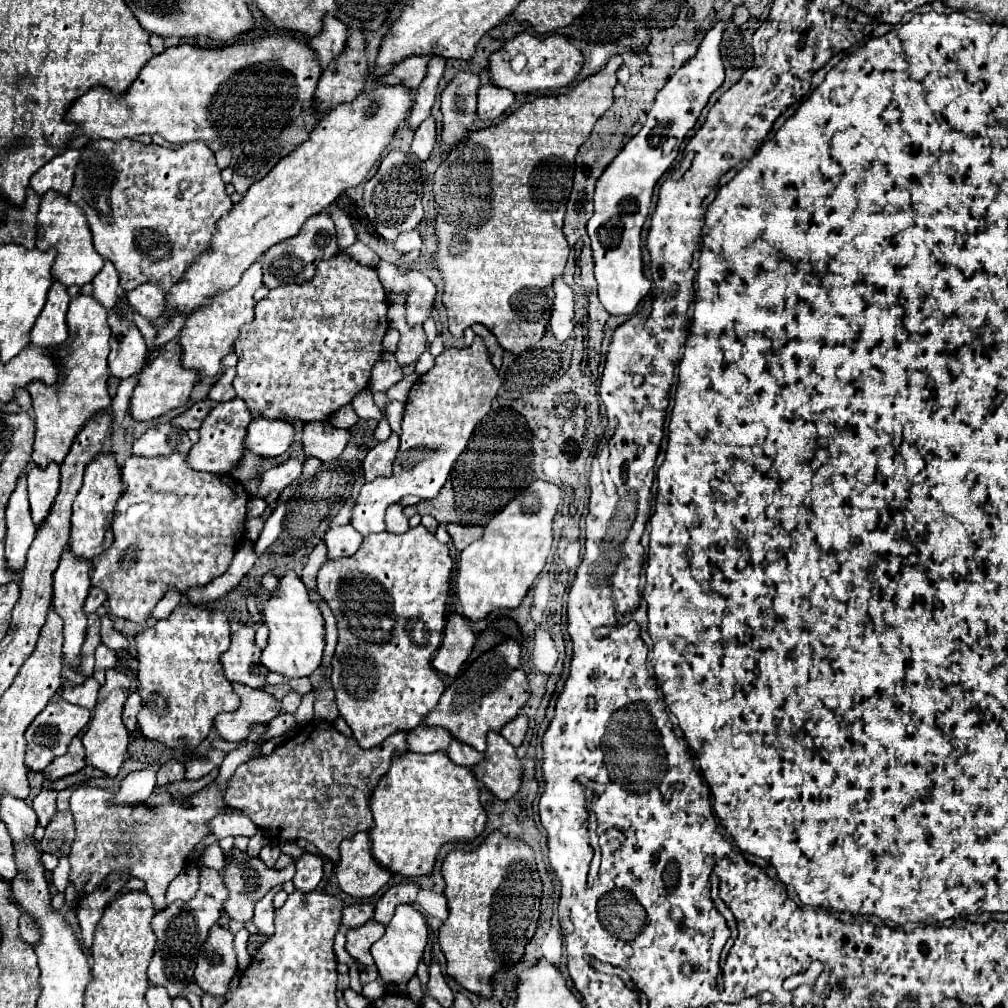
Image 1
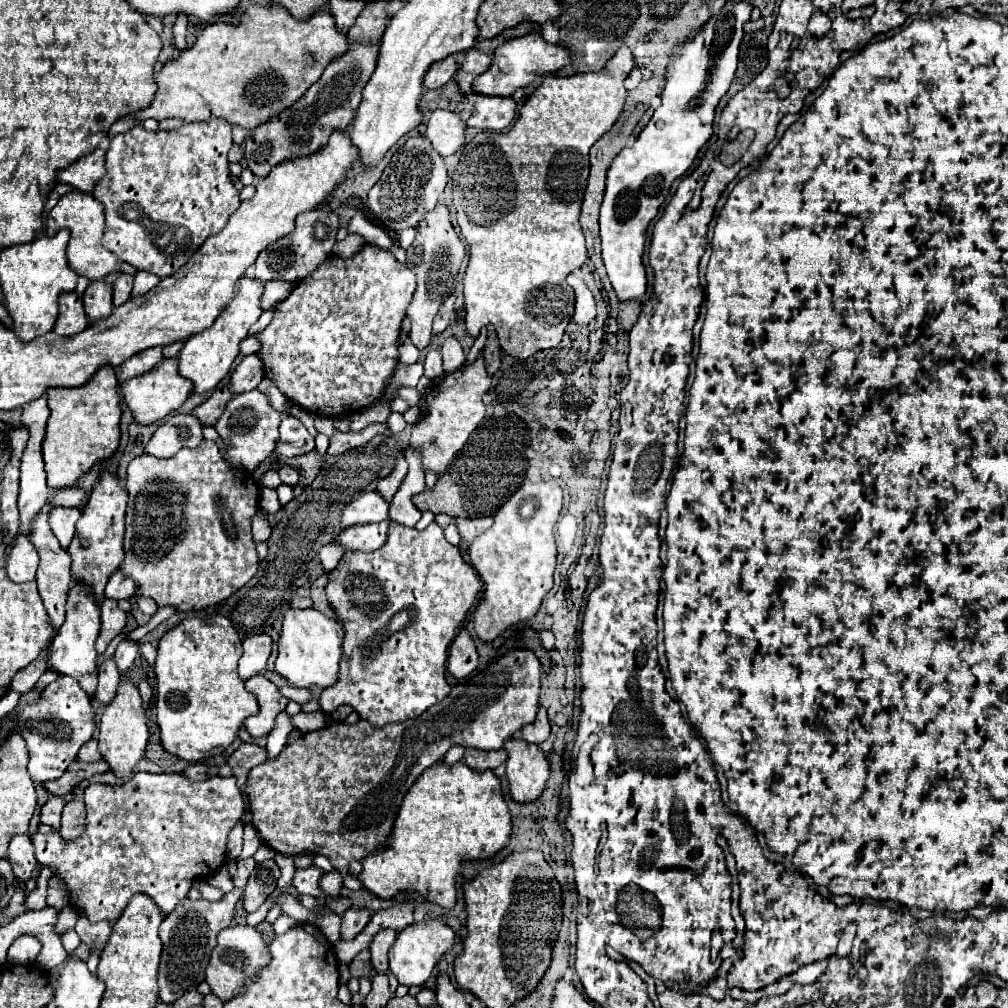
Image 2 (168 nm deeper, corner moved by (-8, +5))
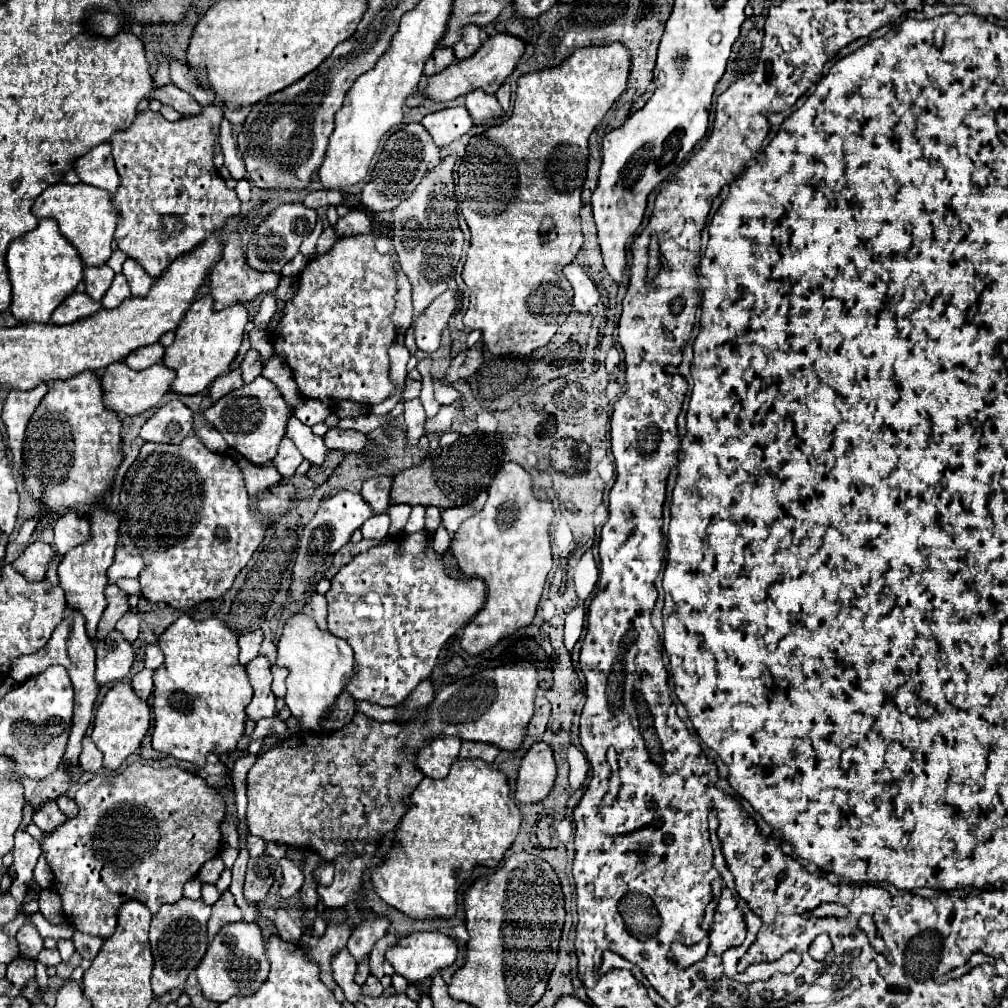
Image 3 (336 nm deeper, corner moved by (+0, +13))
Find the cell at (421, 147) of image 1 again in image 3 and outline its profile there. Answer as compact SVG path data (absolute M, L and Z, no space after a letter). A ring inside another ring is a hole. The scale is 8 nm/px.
M448 107L428 113L422 119L422 125L432 135L436 147L444 147L462 137L472 127L472 117L468 115L466 107Z

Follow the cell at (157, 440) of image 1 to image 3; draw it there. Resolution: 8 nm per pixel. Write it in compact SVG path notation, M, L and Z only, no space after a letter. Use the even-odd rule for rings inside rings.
M180 399L168 401L142 427L140 437L154 443L180 443L192 429L192 409Z

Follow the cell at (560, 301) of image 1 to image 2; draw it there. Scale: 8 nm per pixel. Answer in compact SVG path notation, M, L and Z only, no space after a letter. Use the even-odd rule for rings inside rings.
M570 273L568 275L568 285L576 291L576 311L574 311L574 321L578 325L588 325L594 317L596 317L596 301L594 301L594 295L592 291L586 287L586 283Z

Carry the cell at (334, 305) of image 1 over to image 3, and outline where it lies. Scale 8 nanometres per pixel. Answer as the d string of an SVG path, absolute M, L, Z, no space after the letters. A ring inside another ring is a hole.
M374 235L340 237L328 253L308 261L304 271L298 275L294 297L284 303L282 317L278 319L276 329L270 331L272 347L292 369L292 377L302 397L320 399L328 407L336 407L340 401L356 401L372 407L390 395L388 347L396 339L396 327L390 321L396 293L398 271L394 269L394 257L376 251Z

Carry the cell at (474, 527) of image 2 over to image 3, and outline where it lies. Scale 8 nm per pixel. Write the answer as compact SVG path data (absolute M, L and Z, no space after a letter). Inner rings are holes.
M482 491L482 499L478 501L470 501L462 507L452 507L452 509L444 509L442 511L442 525L450 531L450 533L456 533L458 527L468 519L472 517L474 513L478 513L486 503L486 491Z

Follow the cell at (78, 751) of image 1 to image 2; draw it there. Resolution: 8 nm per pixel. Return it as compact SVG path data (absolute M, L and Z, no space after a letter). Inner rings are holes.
M90 739L88 743L84 743L84 749L80 749L78 753L78 761L86 761L86 763L92 763L92 761L100 761L102 755L98 751L98 741L96 739Z

